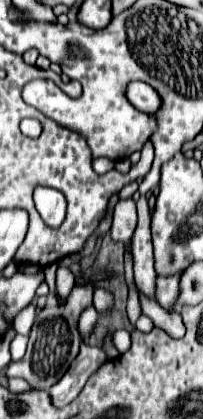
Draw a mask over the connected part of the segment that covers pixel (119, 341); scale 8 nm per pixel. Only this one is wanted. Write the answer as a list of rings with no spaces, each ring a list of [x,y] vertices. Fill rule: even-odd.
[[[125,329],[116,331],[112,338],[113,345],[120,354],[124,354],[131,346],[130,332]]]

